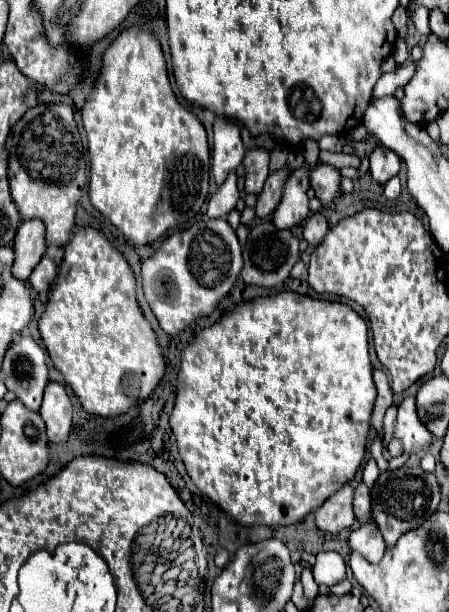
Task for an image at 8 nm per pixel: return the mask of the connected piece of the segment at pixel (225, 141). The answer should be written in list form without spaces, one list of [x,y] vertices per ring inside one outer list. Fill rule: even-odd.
[[[215,118],[213,126],[213,156],[211,156],[211,168],[217,184],[223,184],[229,170],[237,168],[245,158],[245,148],[241,142],[239,126],[225,120]]]

